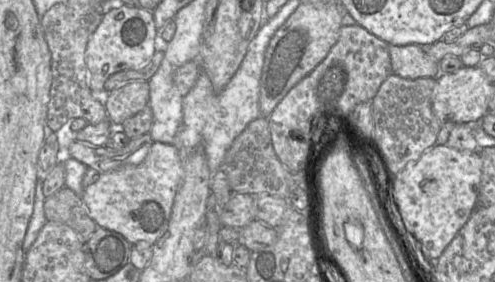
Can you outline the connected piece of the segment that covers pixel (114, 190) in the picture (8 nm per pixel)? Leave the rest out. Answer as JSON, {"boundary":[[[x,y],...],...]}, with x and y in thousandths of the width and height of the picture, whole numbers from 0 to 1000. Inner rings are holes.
{"boundary":[[[311,504],[291,567],[226,610],[178,596],[166,709],[198,805],[244,830],[267,869],[309,869],[337,816],[354,691],[370,638],[366,543],[345,511]]]}

